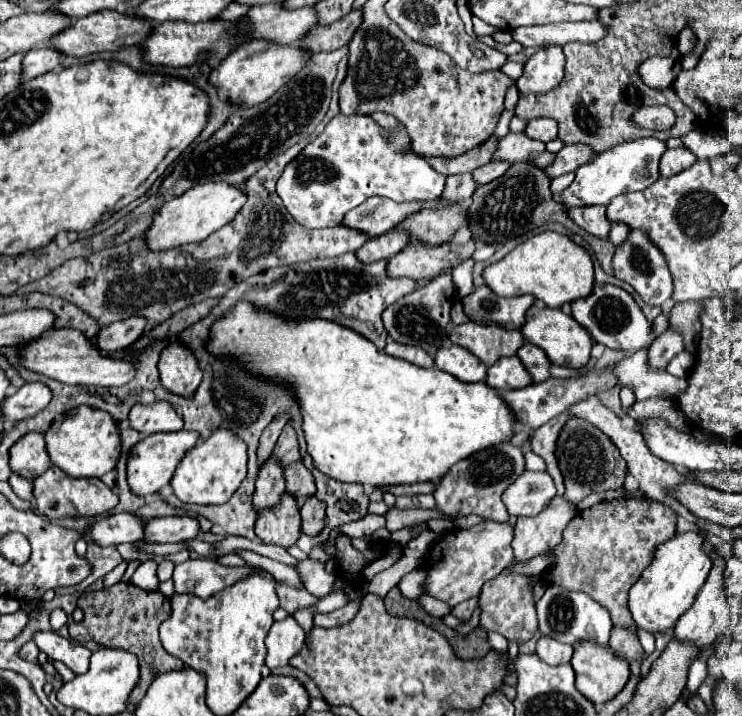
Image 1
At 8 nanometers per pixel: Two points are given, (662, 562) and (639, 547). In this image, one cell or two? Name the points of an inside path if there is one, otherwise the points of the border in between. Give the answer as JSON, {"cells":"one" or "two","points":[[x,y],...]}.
{"cells":"two","points":[[628,605],[629,591],[639,580],[641,573],[649,566],[652,558],[655,557],[655,547],[671,539],[676,532]]}

